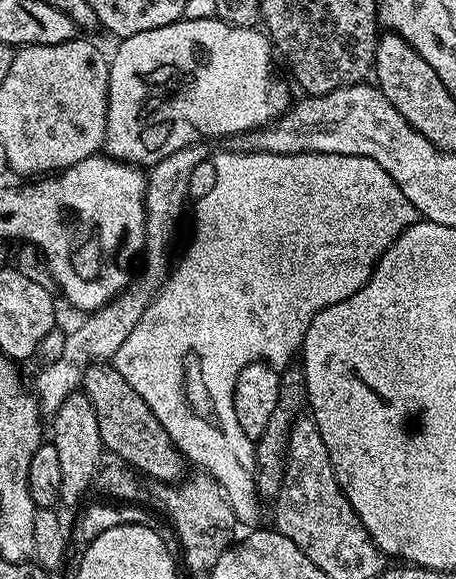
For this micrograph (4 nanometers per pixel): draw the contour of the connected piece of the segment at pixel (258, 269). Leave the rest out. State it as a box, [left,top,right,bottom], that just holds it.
[111,149,419,517]

